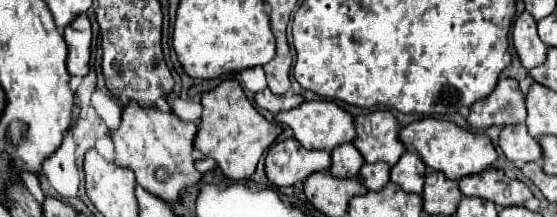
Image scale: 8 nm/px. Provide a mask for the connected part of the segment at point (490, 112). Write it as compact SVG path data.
M502 77L496 89L482 101L470 107L466 123L470 129L488 129L492 125L504 127L510 123L524 123L526 105L524 95L514 79Z

